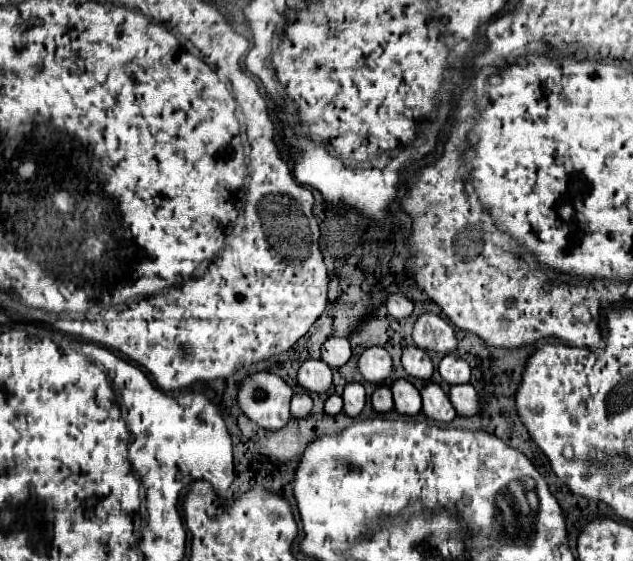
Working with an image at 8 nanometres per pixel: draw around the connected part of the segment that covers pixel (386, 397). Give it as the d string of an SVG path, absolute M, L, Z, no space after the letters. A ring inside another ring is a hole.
M378 386L372 394L372 406L378 414L386 414L390 410L394 410L394 400L392 400L392 392L388 386Z

